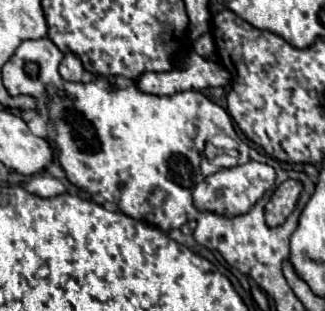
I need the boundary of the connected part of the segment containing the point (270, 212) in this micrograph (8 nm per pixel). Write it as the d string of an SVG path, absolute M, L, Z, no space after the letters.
M285 181L281 183L279 191L271 195L271 209L265 207L265 223L269 227L285 223L285 219L291 215L291 211L297 205L299 191L303 191L303 185L299 181Z

